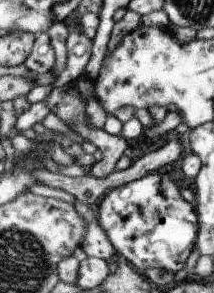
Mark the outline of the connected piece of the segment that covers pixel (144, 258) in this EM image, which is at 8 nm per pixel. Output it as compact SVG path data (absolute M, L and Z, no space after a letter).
M164 171L156 172L155 174L147 173L143 177L125 183L124 185L115 187L111 189L109 193L106 193L104 197L100 200L100 203L97 204L97 216L96 221L100 226L100 229L104 232L104 235L108 238L108 241L112 244L116 255L120 255L124 257L124 260L134 269L143 275L144 270L152 267L156 267L156 269L166 269L166 271L177 272L179 269L185 267L185 261L187 260L188 255L190 255L190 250L192 246L195 245L195 241L197 239L197 213L195 212L194 204L190 204L186 202L181 196L180 192L178 192L178 188L176 185L168 178L168 175Z

